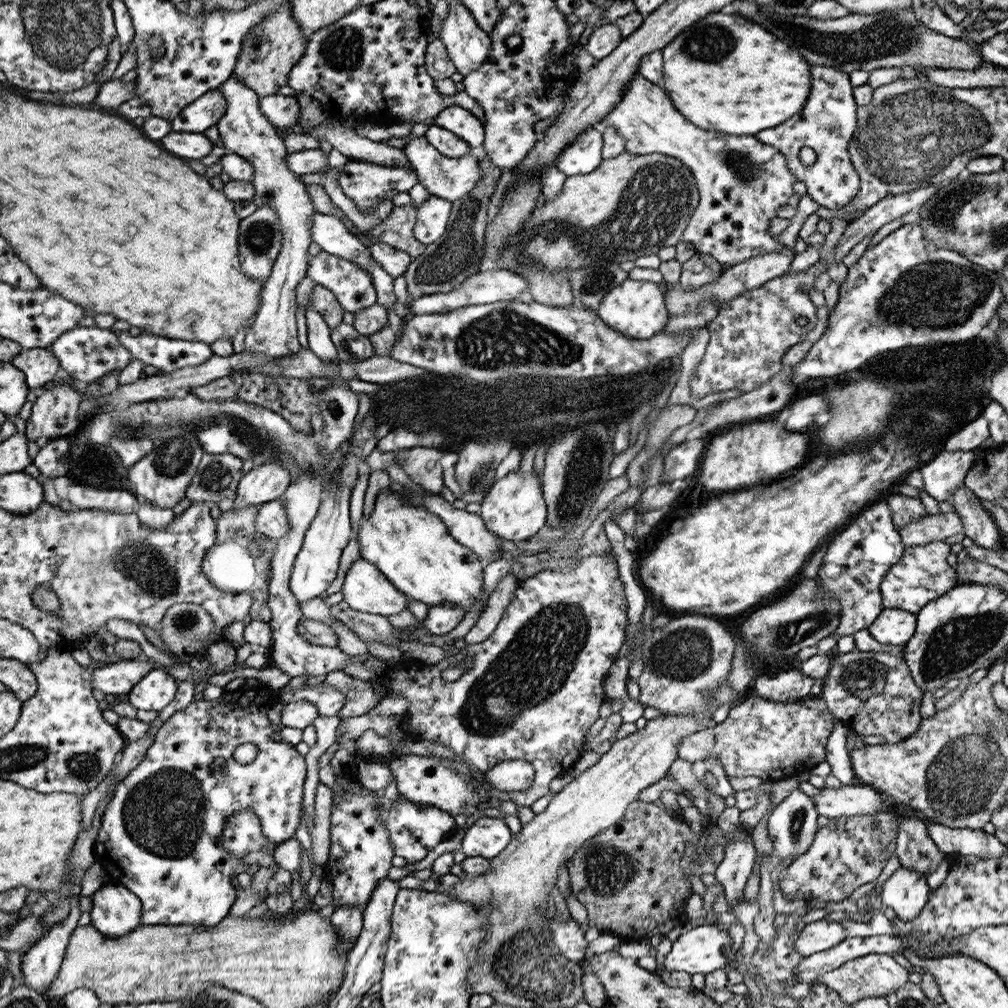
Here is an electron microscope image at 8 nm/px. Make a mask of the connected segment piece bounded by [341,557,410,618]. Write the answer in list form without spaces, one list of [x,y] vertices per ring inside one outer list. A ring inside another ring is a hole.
[[[361,557],[346,572],[341,592],[349,608],[386,618],[408,610],[410,600]]]

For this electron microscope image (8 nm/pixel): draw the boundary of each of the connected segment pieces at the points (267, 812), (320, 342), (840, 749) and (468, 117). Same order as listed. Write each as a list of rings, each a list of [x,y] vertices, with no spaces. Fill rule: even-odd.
[[[256,692],[256,696],[250,696],[254,700],[205,700],[202,697],[192,700],[186,708],[175,712],[158,728],[155,734],[154,742],[146,751],[142,762],[136,765],[126,778],[122,779],[114,789],[113,795],[106,805],[106,812],[102,816],[101,827],[97,834],[96,843],[94,843],[95,862],[103,869],[104,874],[113,881],[122,886],[128,887],[128,890],[134,891],[142,902],[142,924],[144,925],[200,925],[213,927],[219,924],[224,917],[230,914],[232,906],[238,898],[239,885],[236,883],[236,875],[239,869],[242,869],[241,862],[235,854],[232,854],[227,848],[223,847],[220,839],[223,836],[223,830],[226,828],[227,819],[245,808],[251,808],[259,816],[263,834],[270,838],[271,842],[284,842],[292,839],[298,824],[300,824],[300,810],[302,810],[302,784],[306,778],[306,764],[304,758],[294,750],[294,744],[280,744],[270,738],[272,726],[268,720],[268,708],[281,700],[281,696],[274,692]],[[240,744],[255,744],[258,747],[256,758],[247,764],[240,764],[234,759],[234,750]]]
[[[309,302],[305,310],[310,350],[325,363],[337,363],[340,360],[331,340],[331,329],[312,303]]]
[[[838,722],[829,734],[824,750],[826,755],[826,762],[831,766],[831,773],[843,785],[856,785],[861,781],[855,775],[851,763],[851,756],[846,749],[846,736],[849,729]]]
[[[449,106],[440,113],[436,125],[464,139],[474,151],[480,151],[486,140],[486,127],[466,107]]]

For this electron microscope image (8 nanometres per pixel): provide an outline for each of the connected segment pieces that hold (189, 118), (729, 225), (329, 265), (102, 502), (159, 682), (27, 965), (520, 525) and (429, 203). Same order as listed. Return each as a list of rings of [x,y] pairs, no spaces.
[[[218,89],[204,94],[194,103],[186,106],[171,122],[173,131],[204,133],[216,126],[226,113],[227,104]]]
[[[639,73],[635,74],[635,78],[626,87],[623,100],[593,128],[604,130],[612,127],[619,130],[626,139],[626,150],[629,153],[665,154],[682,161],[691,170],[696,179],[696,187],[700,191],[700,200],[688,226],[681,234],[681,240],[690,242],[697,252],[709,254],[716,262],[731,267],[760,254],[778,252],[783,247],[780,235],[768,233],[768,224],[782,207],[788,205],[788,199],[795,194],[793,188],[797,178],[787,167],[785,156],[778,149],[760,142],[755,135],[720,134],[716,130],[702,130],[690,124],[674,108],[674,103],[670,102],[670,97],[662,87],[639,76]]]
[[[322,250],[310,257],[307,276],[330,290],[348,312],[358,312],[376,303],[376,291],[369,272],[339,256]]]
[[[75,483],[68,487],[68,500],[76,509],[96,509],[122,514],[136,512],[140,502],[134,493],[130,494],[126,490],[96,490],[91,486]]]
[[[155,669],[128,693],[128,698],[137,710],[160,712],[175,699],[176,692],[176,680],[168,671]]]
[[[71,901],[71,913],[61,925],[50,927],[49,931],[21,957],[23,979],[32,990],[44,995],[49,984],[61,969],[70,935],[78,926],[81,910],[79,901]]]
[[[521,467],[495,481],[484,494],[479,512],[486,529],[515,544],[537,535],[546,524],[548,514],[547,503],[543,499],[543,489],[540,489],[540,486],[542,478],[539,478],[534,470],[523,470]]]
[[[430,195],[417,206],[418,220],[415,222],[415,237],[425,245],[433,243],[444,234],[452,202]]]

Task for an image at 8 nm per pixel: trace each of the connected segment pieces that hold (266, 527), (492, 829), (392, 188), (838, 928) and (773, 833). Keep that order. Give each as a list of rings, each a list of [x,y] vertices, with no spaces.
[[[280,499],[262,503],[255,524],[258,533],[278,540],[286,535],[289,528],[287,514]]]
[[[476,815],[461,832],[461,849],[467,857],[493,859],[510,844],[510,829],[503,819]]]
[[[350,160],[339,175],[344,195],[359,210],[374,210],[378,202],[392,199],[397,193],[408,193],[418,182],[417,173],[409,168],[380,166],[368,161]]]
[[[820,919],[803,928],[795,947],[803,957],[807,957],[840,944],[846,937],[846,930],[841,923]]]
[[[798,788],[792,790],[790,795],[773,809],[768,824],[766,824],[774,847],[772,855],[781,856],[783,859],[788,856],[801,857],[810,848],[815,834],[818,832],[818,822],[816,821],[818,817],[813,799]]]

